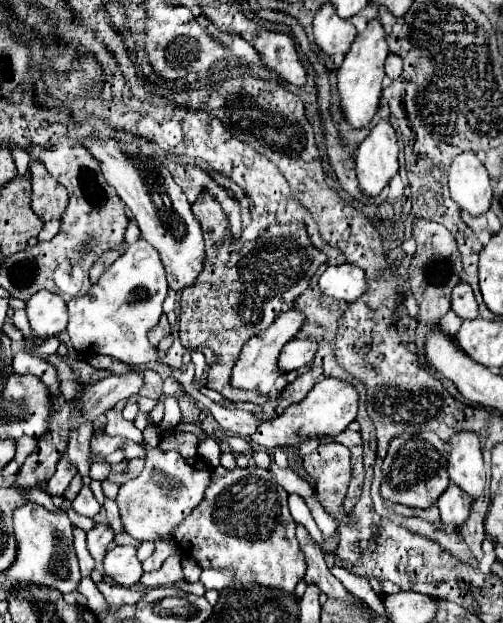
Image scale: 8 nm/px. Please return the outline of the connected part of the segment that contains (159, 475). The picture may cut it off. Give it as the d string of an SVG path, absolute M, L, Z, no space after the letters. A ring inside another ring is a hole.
M109 408L105 412L105 416L107 416L105 430L109 432L110 436L129 438L129 440L133 440L133 442L137 442L139 446L145 448L145 468L143 468L143 472L137 478L125 482L119 488L119 494L117 494L115 502L119 506L121 522L123 522L123 528L127 530L127 534L131 534L133 538L139 538L139 540L151 540L151 542L155 542L155 546L157 546L155 554L143 562L143 570L145 572L153 572L153 570L161 568L161 564L165 562L165 558L169 554L177 552L177 546L175 546L173 540L161 540L159 536L171 534L171 530L187 514L191 514L191 510L203 500L203 490L207 488L211 472L209 472L207 462L201 456L183 458L175 450L163 452L159 448L147 446L143 442L141 430L133 422L127 422L121 416L121 412L117 412L115 408ZM133 530L139 530L139 532L133 532Z

